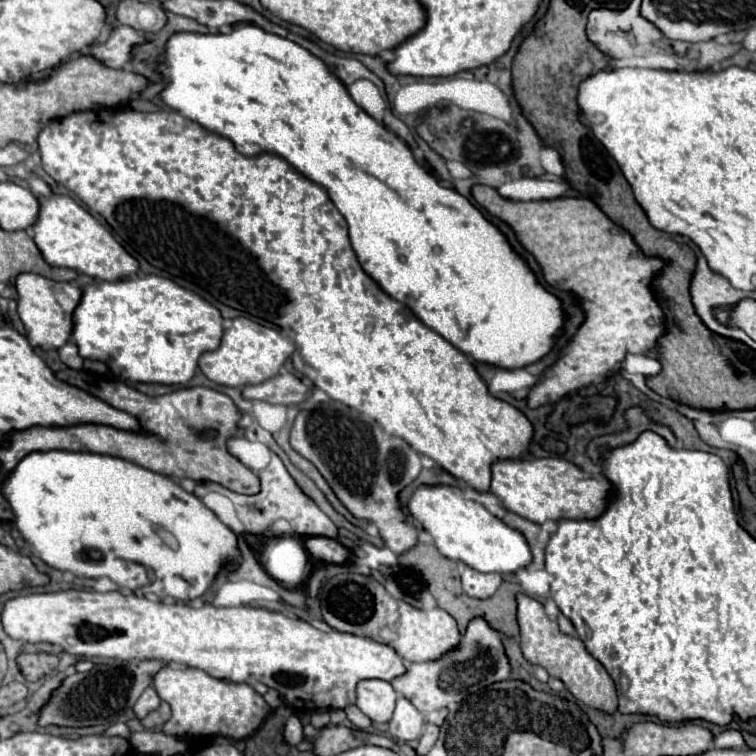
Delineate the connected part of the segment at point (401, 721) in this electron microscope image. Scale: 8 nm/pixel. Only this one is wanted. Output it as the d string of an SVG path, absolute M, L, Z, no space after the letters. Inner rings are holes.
M399 697L395 705L395 713L389 721L389 733L397 741L413 741L419 739L419 733L423 729L423 715L413 707L413 703L407 697Z

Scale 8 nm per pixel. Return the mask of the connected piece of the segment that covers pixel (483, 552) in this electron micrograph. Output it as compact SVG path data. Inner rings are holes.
M421 485L409 501L409 511L413 519L417 519L425 531L431 533L437 549L453 559L463 561L465 565L473 567L481 573L515 573L523 567L527 567L533 559L533 553L527 545L527 539L521 531L509 527L499 517L491 515L483 505L465 499L462 490L451 485L435 485L425 487Z

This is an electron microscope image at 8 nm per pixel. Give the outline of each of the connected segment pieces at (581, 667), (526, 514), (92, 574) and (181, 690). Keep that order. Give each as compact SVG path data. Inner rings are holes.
M517 593L515 599L517 599L517 621L519 621L519 631L521 631L519 633L521 651L523 651L523 657L534 665L534 676L537 665L545 667L551 677L557 677L567 685L567 689L573 693L575 699L599 711L613 713L617 709L615 683L605 671L605 667L585 649L583 641L579 637L561 633L557 621L547 617L545 607L537 599L527 597L523 593Z
M559 457L497 459L491 465L489 493L511 513L533 523L545 523L547 519L559 521L563 517L595 517L595 513L607 505L607 501L603 501L603 493L607 493L607 481L603 481L603 475L583 473L577 465Z
M61 449L33 451L25 455L17 463L17 467L7 475L7 479L1 485L1 493L11 505L11 511L15 515L15 527L29 543L31 553L35 557L39 557L53 569L71 571L77 577L89 579L103 577L103 561L107 559L107 565L113 565L111 581L117 583L117 587L121 589L125 587L135 591L147 585L145 593L155 593L161 599L163 597L171 597L175 601L195 599L205 593L205 589L215 579L217 571L222 569L227 561L240 556L239 551L235 551L237 543L235 533L227 525L223 525L211 509L197 501L197 497L183 491L169 477L153 473L119 457ZM175 558L177 562L180 561L179 575L185 581L181 577L175 577ZM149 569L151 573L155 573L153 583L149 579Z
M167 665L155 675L153 687L159 697L171 705L171 719L163 727L163 733L169 735L225 735L231 739L245 739L269 713L269 705L251 685L221 681L201 669Z

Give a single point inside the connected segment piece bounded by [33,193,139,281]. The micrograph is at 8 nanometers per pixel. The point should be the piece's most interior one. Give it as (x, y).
(68, 236)

